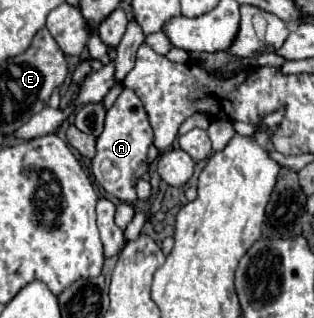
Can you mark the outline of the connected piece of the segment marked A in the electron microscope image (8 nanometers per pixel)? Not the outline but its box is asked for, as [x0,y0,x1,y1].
[92,89,152,203]

